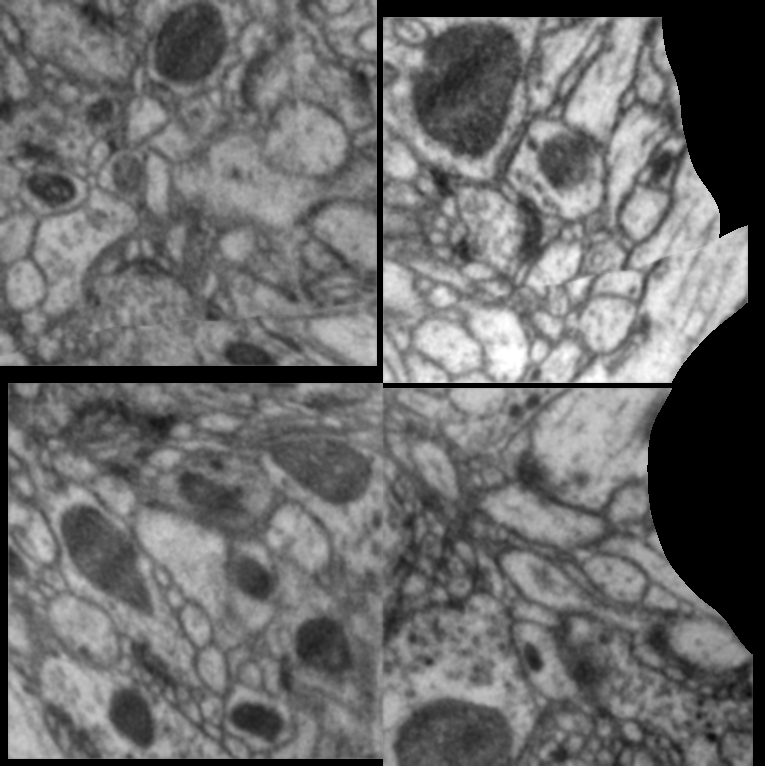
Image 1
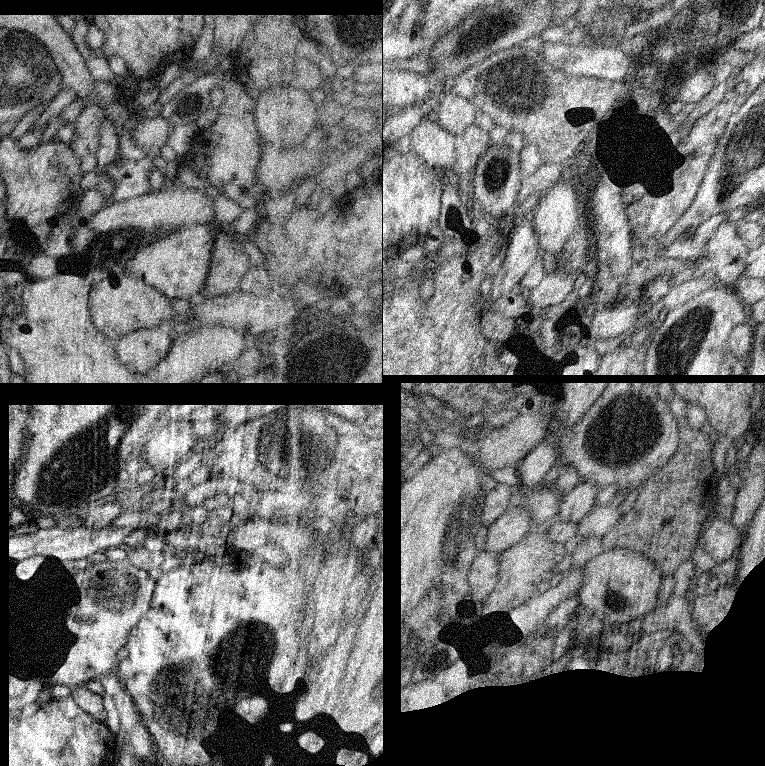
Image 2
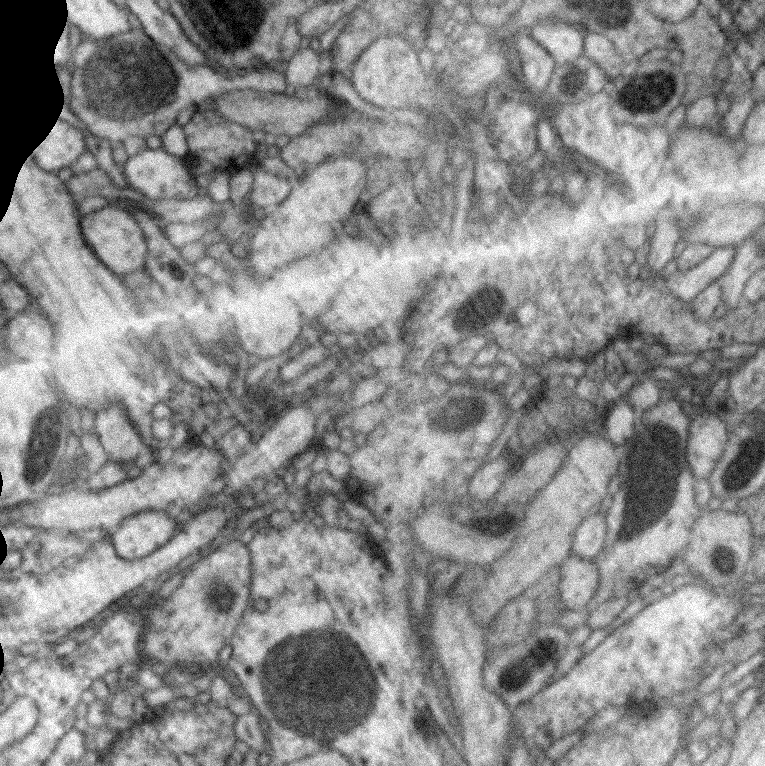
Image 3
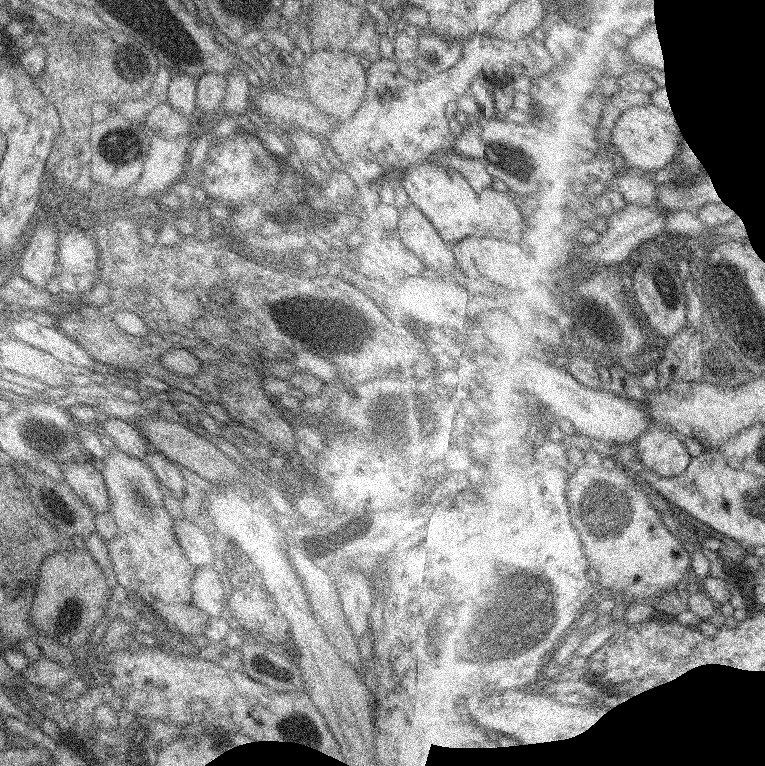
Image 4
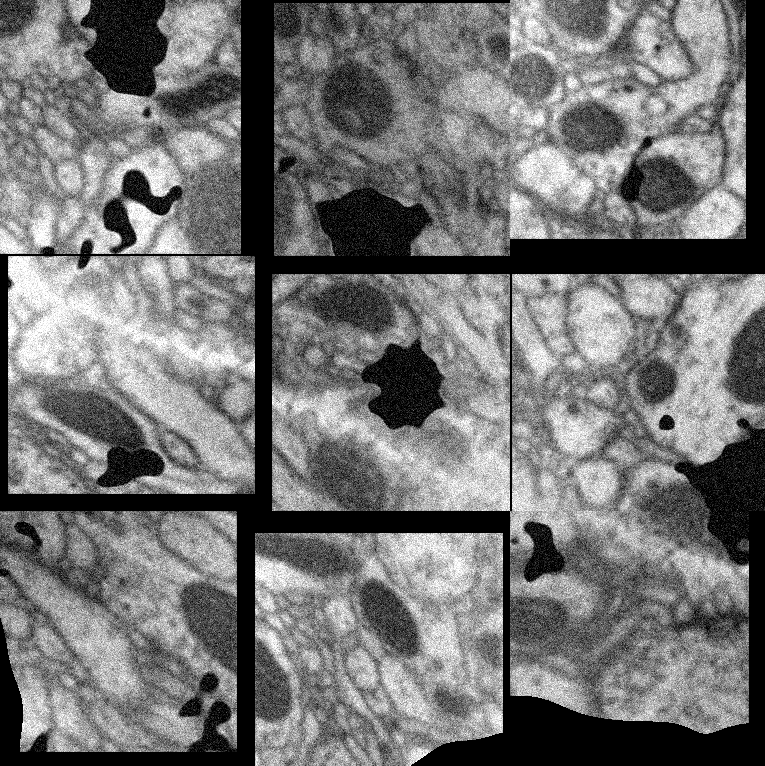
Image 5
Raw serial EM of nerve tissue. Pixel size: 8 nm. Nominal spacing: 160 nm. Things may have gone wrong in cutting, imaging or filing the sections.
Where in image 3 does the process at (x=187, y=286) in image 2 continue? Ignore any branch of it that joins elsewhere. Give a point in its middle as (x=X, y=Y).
(x=306, y=221)

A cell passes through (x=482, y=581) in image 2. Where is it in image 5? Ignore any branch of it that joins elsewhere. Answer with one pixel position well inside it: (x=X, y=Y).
(x=362, y=670)

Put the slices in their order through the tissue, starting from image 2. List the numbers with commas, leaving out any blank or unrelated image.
2, 4, 3, 1, 5

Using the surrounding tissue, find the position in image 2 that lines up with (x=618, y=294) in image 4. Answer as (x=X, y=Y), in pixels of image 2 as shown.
(x=50, y=446)

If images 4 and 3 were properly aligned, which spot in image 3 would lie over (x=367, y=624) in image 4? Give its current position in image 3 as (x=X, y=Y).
(x=426, y=633)

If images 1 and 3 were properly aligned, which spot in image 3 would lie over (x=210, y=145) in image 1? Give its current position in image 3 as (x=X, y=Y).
(x=471, y=64)

